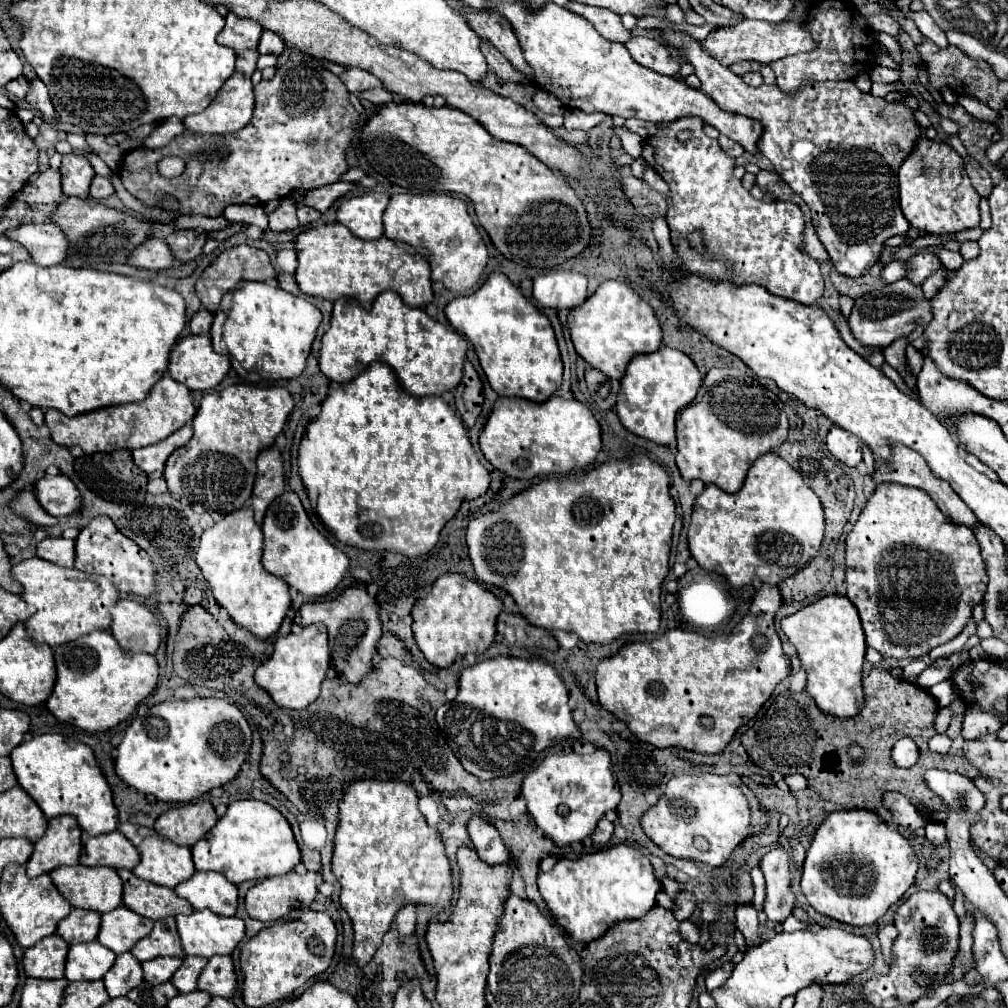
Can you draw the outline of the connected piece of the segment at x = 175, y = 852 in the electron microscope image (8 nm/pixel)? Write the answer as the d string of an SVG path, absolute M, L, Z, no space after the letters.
M121 823L117 827L125 837L129 837L129 841L139 849L141 853L141 863L133 869L133 873L145 881L151 881L151 883L157 883L157 885L163 885L163 887L177 887L181 881L189 879L193 873L195 873L195 867L193 867L193 861L191 861L191 849L189 847L181 847L173 841L165 841L159 833L155 833L153 829L149 827L139 827L139 825L133 825L133 823Z

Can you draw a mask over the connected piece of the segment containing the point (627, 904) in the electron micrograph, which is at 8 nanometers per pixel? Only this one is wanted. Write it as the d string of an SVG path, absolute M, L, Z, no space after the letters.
M615 845L577 859L561 859L549 873L539 873L539 891L557 923L579 943L591 943L613 923L643 917L661 889L649 859L629 845Z

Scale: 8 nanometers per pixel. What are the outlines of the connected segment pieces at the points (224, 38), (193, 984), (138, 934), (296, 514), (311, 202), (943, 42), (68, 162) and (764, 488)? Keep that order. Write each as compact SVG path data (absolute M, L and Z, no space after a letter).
M229 11L225 17L225 27L217 35L217 43L231 47L237 55L237 71L245 73L247 77L253 75L257 69L257 59L259 59L259 37L263 33L263 27L257 21L251 19L241 19L235 13Z
M185 957L183 965L171 977L171 983L177 987L179 993L191 993L191 991L195 991L197 989L197 979L199 979L201 971L205 969L205 965L207 965L207 959Z
M119 905L117 909L103 915L101 931L99 931L97 939L101 945L109 947L111 951L115 951L119 955L119 953L133 949L133 945L137 941L147 937L153 929L153 923L155 921L137 915L135 911L127 909L125 905Z
M293 491L279 495L269 505L263 519L263 535L263 567L307 597L327 595L341 583L349 569L349 557L315 529L301 499Z
M337 181L333 185L323 185L317 189L309 189L303 195L303 205L317 209L319 213L325 213L339 197L343 197L345 193L349 193L355 187L355 183L345 183L345 181Z
M919 11L919 13L909 13L907 17L909 17L909 19L913 19L913 21L917 23L919 31L921 31L927 39L931 39L935 45L939 45L941 49L947 49L947 47L949 47L945 33L935 25L935 21L929 17L929 13Z
M63 155L61 161L61 183L63 183L63 193L67 197L75 195L81 199L89 197L89 185L95 177L95 171L85 155Z
M767 453L755 461L755 465L747 473L743 487L737 493L725 493L717 485L707 485L703 489L693 507L693 519L689 527L689 551L703 569L715 573L715 567L719 567L733 587L743 587L751 583L755 577L755 569L761 565L771 565L773 579L775 583L779 583L781 579L795 575L799 569L813 561L823 541L823 533L825 517L821 501L787 461L783 461L777 453Z

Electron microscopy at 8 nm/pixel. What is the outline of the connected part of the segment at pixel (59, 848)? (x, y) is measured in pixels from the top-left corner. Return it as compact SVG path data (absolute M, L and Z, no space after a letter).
M73 815L53 817L49 821L49 829L45 831L45 835L35 843L35 851L27 861L27 873L29 877L37 877L43 873L51 873L61 865L77 865L79 855L81 855L81 827L77 825L77 819Z

